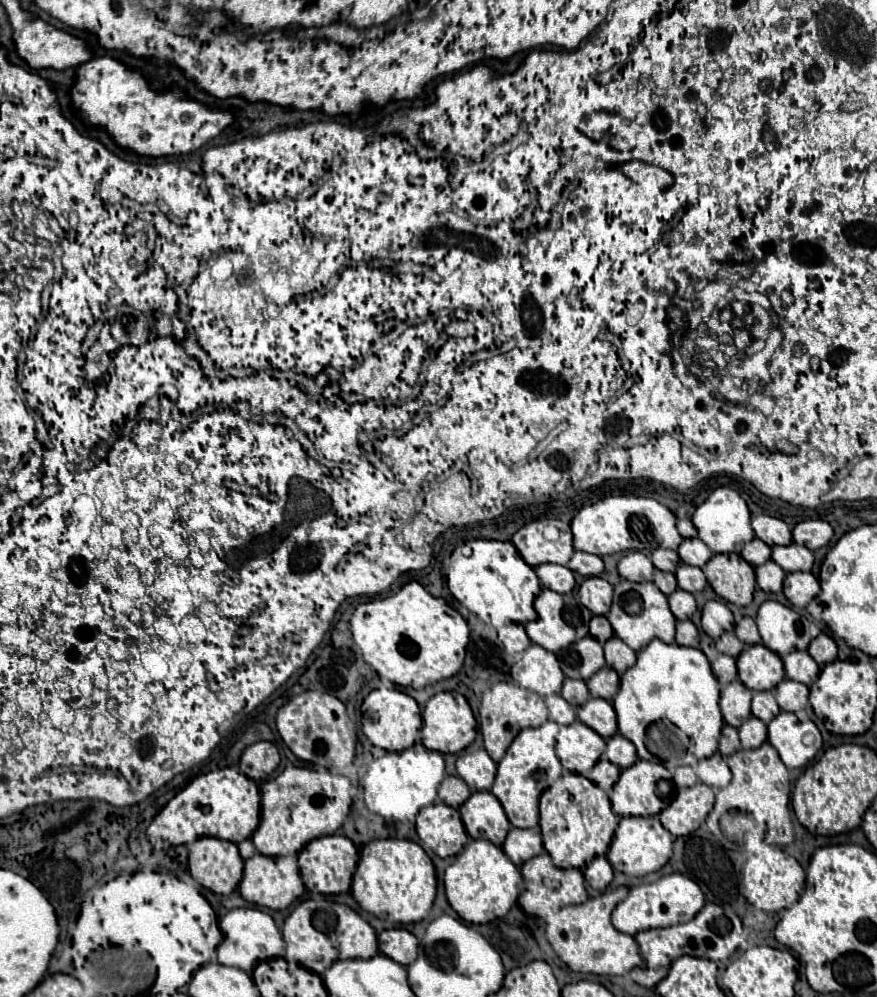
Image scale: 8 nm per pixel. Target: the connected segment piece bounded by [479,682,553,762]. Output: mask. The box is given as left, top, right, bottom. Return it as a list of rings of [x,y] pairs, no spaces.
[[[497,682],[497,684],[493,684],[491,688],[487,688],[483,692],[481,708],[479,708],[479,724],[481,724],[485,750],[493,758],[493,762],[499,762],[503,758],[505,750],[509,748],[513,738],[523,728],[531,728],[531,726],[541,726],[545,722],[553,722],[549,718],[549,710],[547,710],[545,698],[547,696],[533,694],[533,692],[529,692],[529,690],[521,688],[521,686],[507,684],[507,682]]]

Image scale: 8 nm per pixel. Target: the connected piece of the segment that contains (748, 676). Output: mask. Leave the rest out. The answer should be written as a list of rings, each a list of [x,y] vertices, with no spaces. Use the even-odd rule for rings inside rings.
[[[763,644],[747,646],[739,654],[737,672],[739,680],[751,690],[775,690],[785,678],[781,656]]]

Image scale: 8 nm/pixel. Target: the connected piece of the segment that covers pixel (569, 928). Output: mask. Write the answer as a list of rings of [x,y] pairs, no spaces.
[[[621,886],[609,892],[599,894],[597,898],[587,900],[579,906],[563,906],[547,924],[545,934],[555,954],[573,970],[583,974],[625,974],[631,968],[645,966],[645,960],[639,952],[639,946],[633,936],[623,934],[613,928],[611,912],[613,908],[629,894],[629,888]]]

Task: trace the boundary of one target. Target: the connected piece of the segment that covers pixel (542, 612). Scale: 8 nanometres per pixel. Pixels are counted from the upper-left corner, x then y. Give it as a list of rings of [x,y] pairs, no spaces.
[[[543,590],[535,600],[537,620],[525,624],[525,632],[529,634],[533,644],[539,644],[541,648],[549,652],[559,652],[561,648],[573,644],[577,638],[587,636],[585,634],[585,622],[583,632],[577,630],[577,624],[567,622],[567,608],[577,610],[581,604],[577,604],[577,596],[563,596],[553,590]]]

